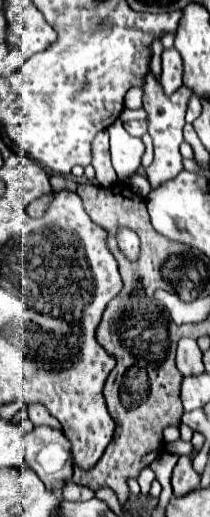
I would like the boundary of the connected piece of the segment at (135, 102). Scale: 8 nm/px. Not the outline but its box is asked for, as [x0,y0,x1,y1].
[124,87,144,109]

